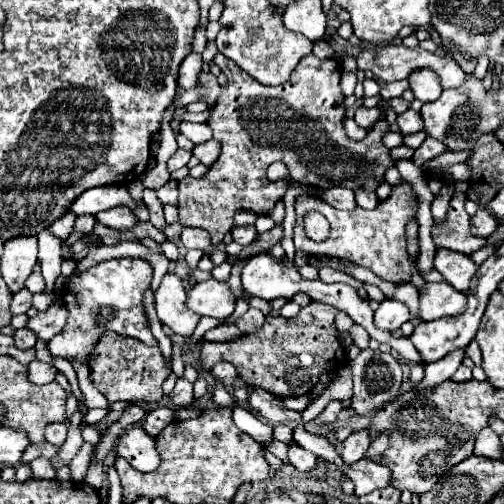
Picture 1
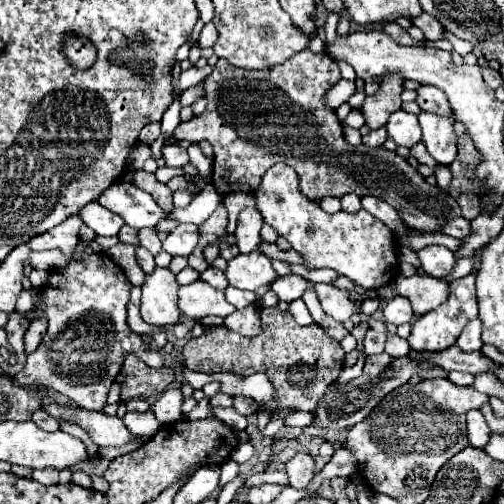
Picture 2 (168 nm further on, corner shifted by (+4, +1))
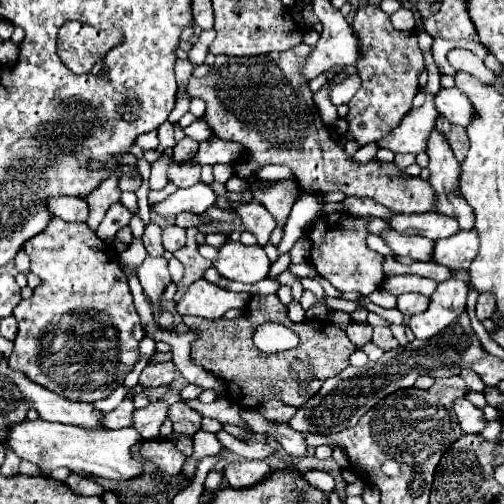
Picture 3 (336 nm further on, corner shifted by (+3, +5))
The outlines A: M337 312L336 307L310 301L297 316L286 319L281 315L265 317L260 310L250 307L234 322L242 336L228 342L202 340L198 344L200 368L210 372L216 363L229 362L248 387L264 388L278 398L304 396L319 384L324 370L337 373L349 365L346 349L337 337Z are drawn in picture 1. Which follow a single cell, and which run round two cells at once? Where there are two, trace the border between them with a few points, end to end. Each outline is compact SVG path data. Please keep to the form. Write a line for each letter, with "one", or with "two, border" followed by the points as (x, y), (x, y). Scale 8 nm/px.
A: two, border (265, 317), (261, 326), (254, 333), (242, 335)

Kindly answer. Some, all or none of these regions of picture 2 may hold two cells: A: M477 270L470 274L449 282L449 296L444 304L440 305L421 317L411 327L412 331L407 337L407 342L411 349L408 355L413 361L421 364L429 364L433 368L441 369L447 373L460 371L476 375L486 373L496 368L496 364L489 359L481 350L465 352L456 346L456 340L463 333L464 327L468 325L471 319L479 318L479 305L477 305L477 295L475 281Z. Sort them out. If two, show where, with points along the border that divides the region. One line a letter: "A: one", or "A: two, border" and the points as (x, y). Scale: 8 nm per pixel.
A: two, border (455, 344), (438, 351), (411, 349)

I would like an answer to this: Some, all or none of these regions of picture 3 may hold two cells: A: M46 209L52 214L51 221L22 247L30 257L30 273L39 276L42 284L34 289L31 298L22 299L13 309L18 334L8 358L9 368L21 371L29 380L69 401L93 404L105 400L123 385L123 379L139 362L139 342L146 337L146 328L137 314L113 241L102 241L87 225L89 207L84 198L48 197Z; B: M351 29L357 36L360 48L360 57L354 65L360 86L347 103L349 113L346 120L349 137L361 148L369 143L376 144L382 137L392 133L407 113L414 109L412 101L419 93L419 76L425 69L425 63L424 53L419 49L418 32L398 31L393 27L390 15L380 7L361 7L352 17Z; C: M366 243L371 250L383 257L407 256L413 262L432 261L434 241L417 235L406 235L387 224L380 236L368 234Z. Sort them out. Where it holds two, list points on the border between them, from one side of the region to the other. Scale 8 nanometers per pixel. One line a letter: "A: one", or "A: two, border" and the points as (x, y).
A: two, border (52, 218), (56, 216), (67, 221), (86, 222)
B: one
C: two, border (380, 235), (380, 238), (396, 255)

